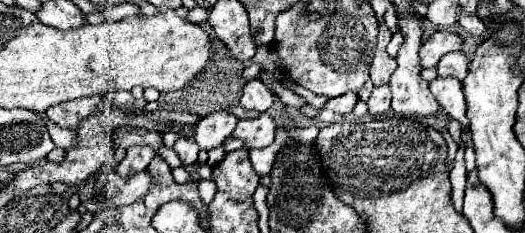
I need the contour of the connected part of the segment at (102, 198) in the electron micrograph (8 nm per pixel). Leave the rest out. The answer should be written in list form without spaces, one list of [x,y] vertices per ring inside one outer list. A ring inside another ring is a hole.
[[[113,170],[89,178],[79,188],[79,196],[81,204],[95,214],[105,208],[133,204],[139,198],[143,198],[151,188],[153,188],[153,176],[147,170],[137,172],[131,178],[121,178]]]

